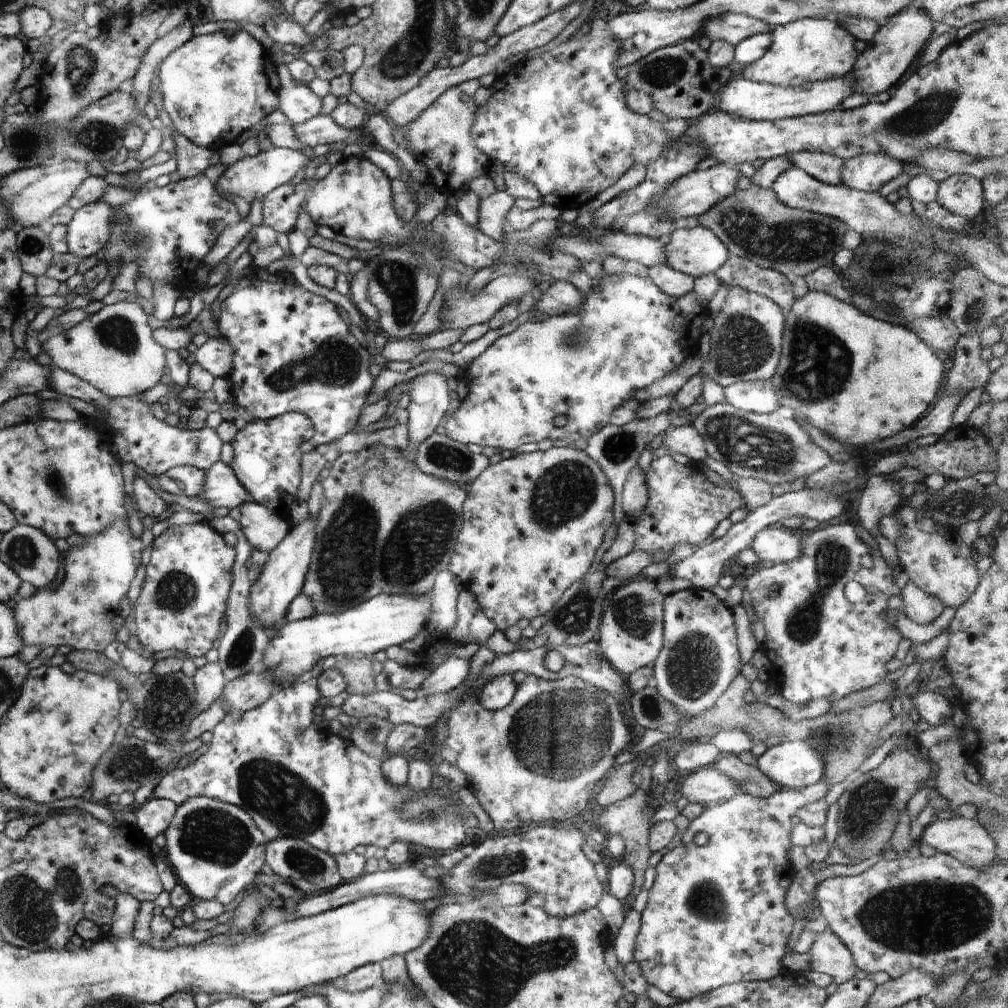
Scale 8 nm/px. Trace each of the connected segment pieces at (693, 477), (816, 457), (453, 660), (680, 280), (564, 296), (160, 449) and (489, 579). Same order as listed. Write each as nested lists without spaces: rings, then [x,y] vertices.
[[[660,456],[652,460],[650,466],[644,470],[646,488],[648,488],[648,502],[646,508],[638,518],[633,519],[634,525],[634,552],[652,552],[656,556],[654,562],[663,562],[672,554],[679,544],[698,544],[712,535],[718,524],[729,518],[737,508],[746,507],[743,497],[731,486],[716,486],[700,470],[692,470],[686,465],[678,464],[671,456]]]
[[[727,403],[714,404],[700,412],[690,426],[703,438],[706,453],[721,463],[732,475],[766,480],[772,486],[784,484],[784,482],[793,483],[798,478],[808,479],[808,476],[828,466],[831,462],[831,457],[810,440],[798,422],[784,418],[777,411],[772,414],[758,414],[736,409]]]
[[[450,656],[434,667],[430,676],[422,682],[419,696],[433,696],[455,690],[470,674],[470,660]]]
[[[665,263],[656,264],[649,268],[648,275],[655,286],[658,286],[666,296],[681,298],[692,293],[695,279],[688,274],[683,274],[670,268]]]
[[[553,281],[550,288],[542,294],[542,298],[536,301],[532,310],[544,316],[560,316],[568,312],[578,312],[584,297],[570,282]]]
[[[55,366],[52,369],[52,377],[51,389],[96,405],[99,413],[103,411],[103,418],[111,430],[116,430],[119,436],[127,441],[127,459],[152,476],[160,477],[173,467],[183,465],[200,468],[205,472],[212,464],[221,460],[223,443],[214,429],[205,427],[201,430],[182,430],[177,426],[169,426],[164,420],[158,420],[154,416],[152,405],[142,399],[142,393],[127,398],[111,398],[80,377]]]
[[[558,446],[551,447],[546,452],[531,450],[518,455],[512,455],[498,464],[489,465],[474,482],[468,486],[466,498],[463,504],[463,524],[456,538],[456,545],[449,559],[447,570],[454,577],[460,578],[464,589],[466,589],[474,600],[478,600],[480,610],[486,614],[486,618],[494,622],[496,629],[505,630],[518,623],[521,619],[534,619],[542,616],[554,606],[554,602],[564,594],[564,590],[577,582],[591,568],[596,552],[603,542],[605,532],[613,524],[614,492],[602,472],[602,468],[588,456],[584,451],[575,447]]]

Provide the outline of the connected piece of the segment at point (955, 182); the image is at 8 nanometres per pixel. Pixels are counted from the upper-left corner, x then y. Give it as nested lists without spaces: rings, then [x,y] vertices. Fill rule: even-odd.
[[[950,175],[939,183],[936,201],[948,212],[966,219],[982,218],[984,186],[966,175]]]

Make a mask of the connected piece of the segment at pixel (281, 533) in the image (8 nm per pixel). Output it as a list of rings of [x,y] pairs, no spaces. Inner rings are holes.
[[[244,502],[238,506],[238,510],[238,522],[253,550],[266,550],[270,553],[292,528],[288,520],[280,520],[256,502]]]

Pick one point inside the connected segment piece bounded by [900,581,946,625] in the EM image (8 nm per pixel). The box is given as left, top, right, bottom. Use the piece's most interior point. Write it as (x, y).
(920, 607)

